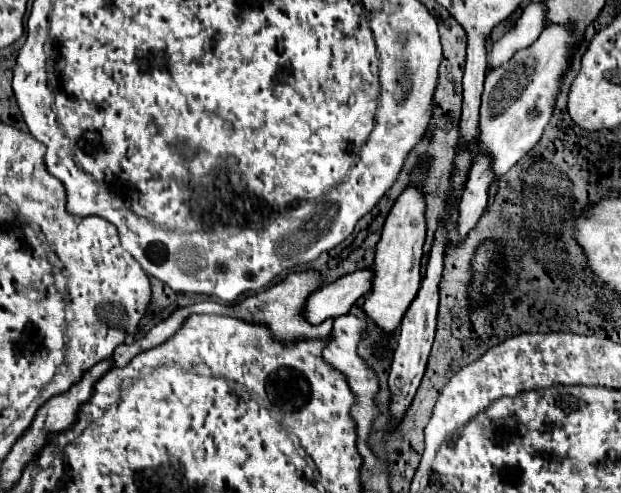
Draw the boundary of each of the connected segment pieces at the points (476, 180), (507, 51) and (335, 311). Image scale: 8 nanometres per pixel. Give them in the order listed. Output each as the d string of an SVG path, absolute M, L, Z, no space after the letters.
M471 169L467 183L461 191L461 197L457 201L457 231L459 231L459 241L465 241L469 231L475 227L475 221L483 215L483 209L487 205L487 189L491 185L493 177L483 177L479 169Z
M529 3L515 25L491 47L491 69L507 63L517 51L527 49L543 31L543 3Z
M361 269L313 291L303 307L305 321L309 321L311 325L319 325L325 319L345 315L361 295L369 293L371 277L373 269Z

